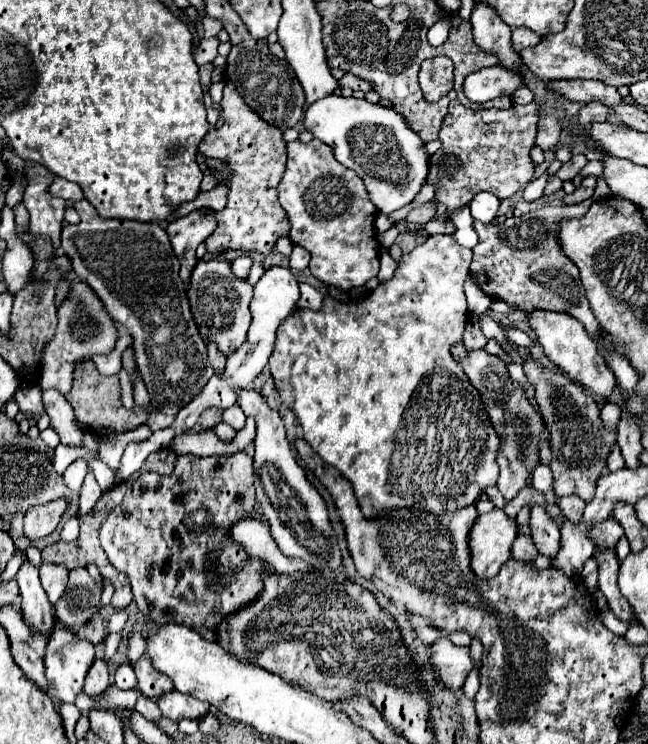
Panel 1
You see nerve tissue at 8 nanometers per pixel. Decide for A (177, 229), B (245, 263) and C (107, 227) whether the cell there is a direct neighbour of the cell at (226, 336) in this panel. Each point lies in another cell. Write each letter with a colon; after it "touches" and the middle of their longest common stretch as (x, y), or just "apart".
A: touches (190, 274)
B: touches (234, 273)
C: touches (193, 317)

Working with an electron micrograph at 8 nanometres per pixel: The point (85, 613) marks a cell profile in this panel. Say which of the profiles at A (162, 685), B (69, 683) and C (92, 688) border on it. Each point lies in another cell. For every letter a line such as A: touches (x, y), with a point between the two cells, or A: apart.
A: apart
B: touches (66, 626)
C: apart

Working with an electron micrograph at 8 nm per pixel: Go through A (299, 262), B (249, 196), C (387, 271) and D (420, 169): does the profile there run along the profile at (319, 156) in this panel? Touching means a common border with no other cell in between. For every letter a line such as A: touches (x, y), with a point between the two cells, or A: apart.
A: touches (307, 250)
B: touches (277, 190)
C: touches (379, 261)
D: touches (350, 169)

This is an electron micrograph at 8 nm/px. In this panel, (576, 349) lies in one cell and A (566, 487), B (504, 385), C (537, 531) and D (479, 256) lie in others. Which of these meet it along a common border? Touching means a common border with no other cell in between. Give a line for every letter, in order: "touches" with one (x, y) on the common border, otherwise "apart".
A: touches (566, 374)
B: apart
C: apart
D: touches (570, 315)

